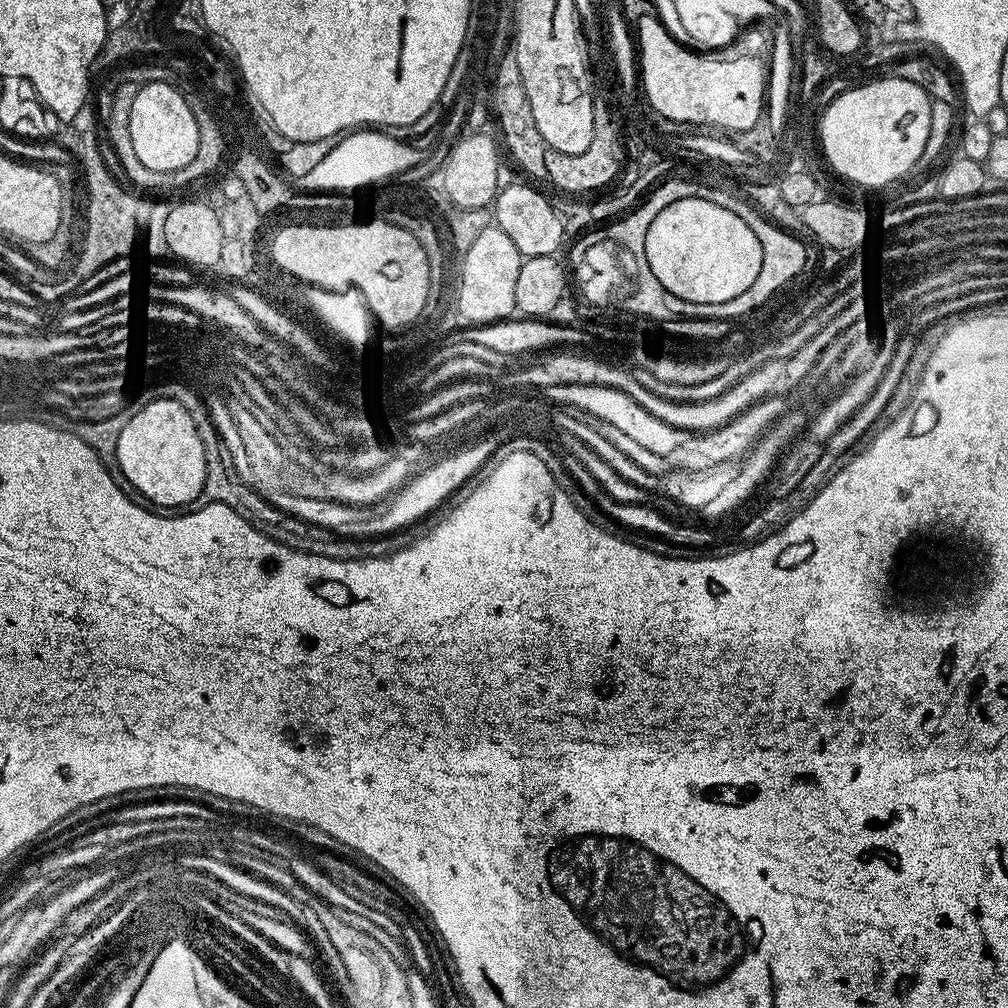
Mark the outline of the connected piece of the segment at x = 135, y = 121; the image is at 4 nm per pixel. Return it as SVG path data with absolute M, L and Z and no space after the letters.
M146 82L140 84L138 98L134 98L134 106L130 106L130 142L134 142L134 154L138 154L138 162L155 172L172 172L182 170L193 162L198 154L199 130L191 108L186 106L183 94L174 85L159 82Z

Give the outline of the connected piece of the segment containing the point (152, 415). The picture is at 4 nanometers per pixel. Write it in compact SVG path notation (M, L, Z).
M152 399L122 428L116 443L116 463L136 488L156 505L178 506L202 495L205 484L205 450L190 415L179 402Z

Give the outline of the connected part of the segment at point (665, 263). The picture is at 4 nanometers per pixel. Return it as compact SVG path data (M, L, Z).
M678 200L666 206L650 224L650 234L646 234L642 250L648 260L652 260L656 276L660 276L672 292L680 292L680 296L688 296L688 300L728 300L728 296L736 296L736 292L748 284L757 258L756 248L752 230L737 214L720 205L712 208L712 204L700 204L700 200Z

